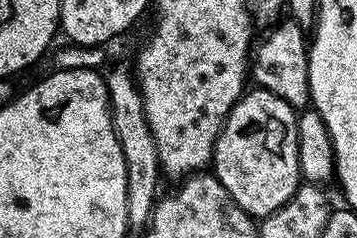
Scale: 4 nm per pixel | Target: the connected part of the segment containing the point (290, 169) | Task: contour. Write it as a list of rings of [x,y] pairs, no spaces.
[[[251,88],[237,100],[217,136],[213,173],[225,192],[256,220],[277,212],[299,191],[298,123],[296,107],[273,92]]]

